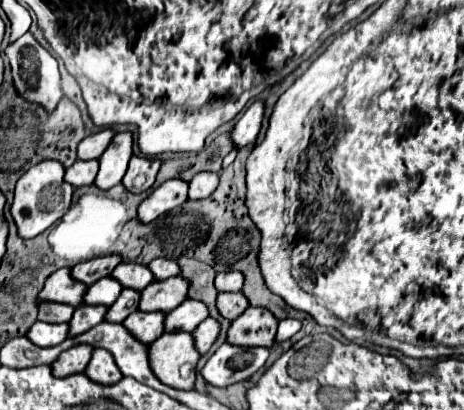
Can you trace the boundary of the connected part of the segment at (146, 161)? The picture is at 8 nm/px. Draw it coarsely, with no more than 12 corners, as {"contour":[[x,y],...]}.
{"contour":[[132,156],[124,186],[146,192],[160,170],[158,158]]}

